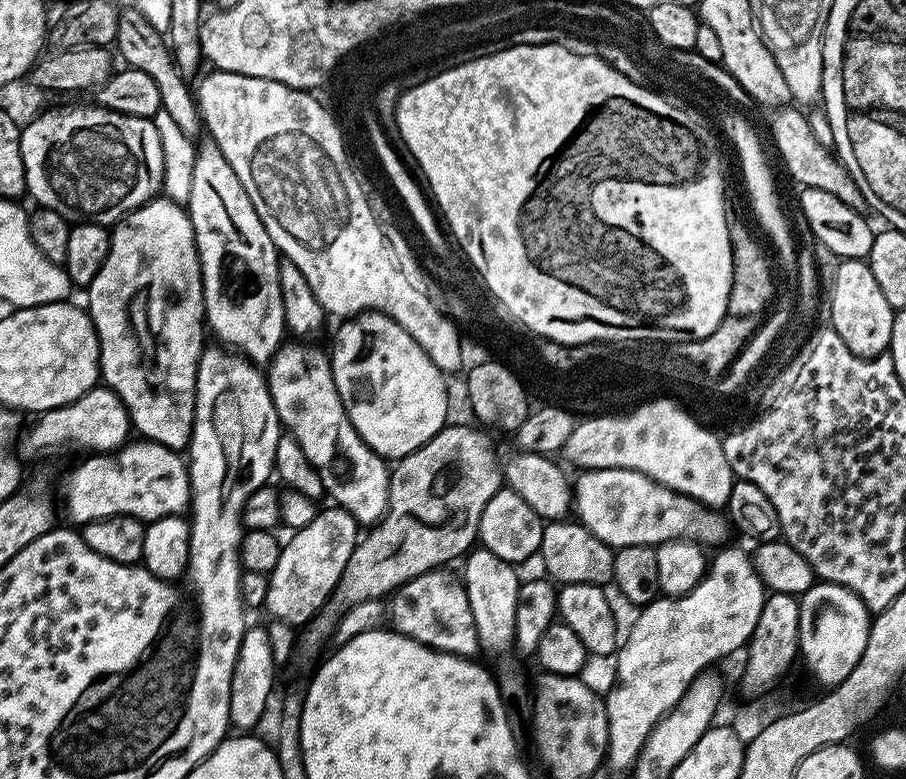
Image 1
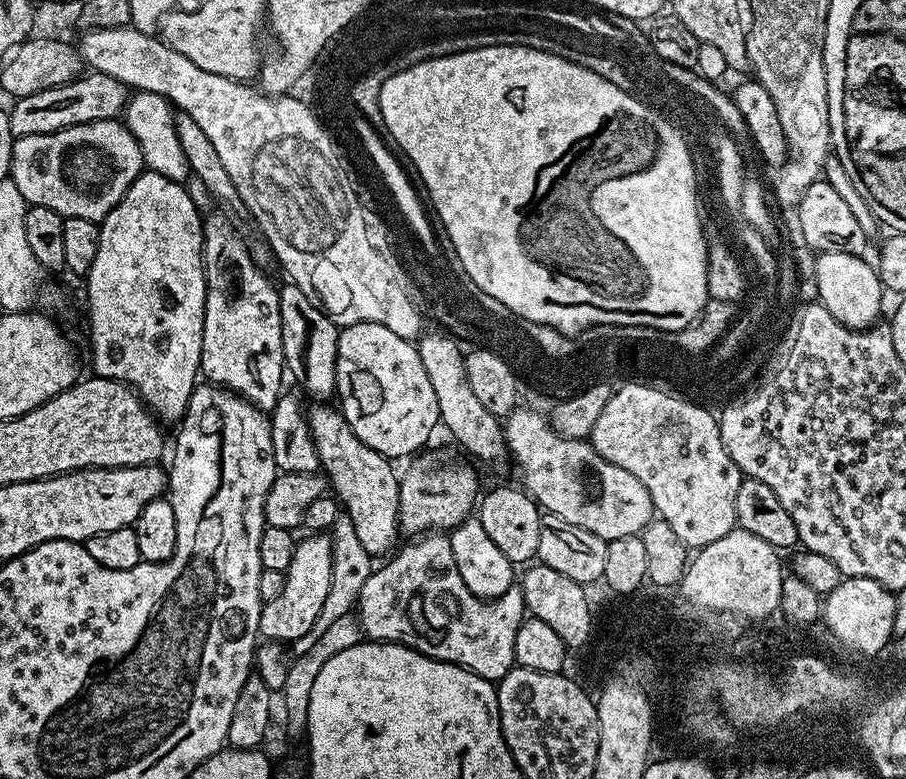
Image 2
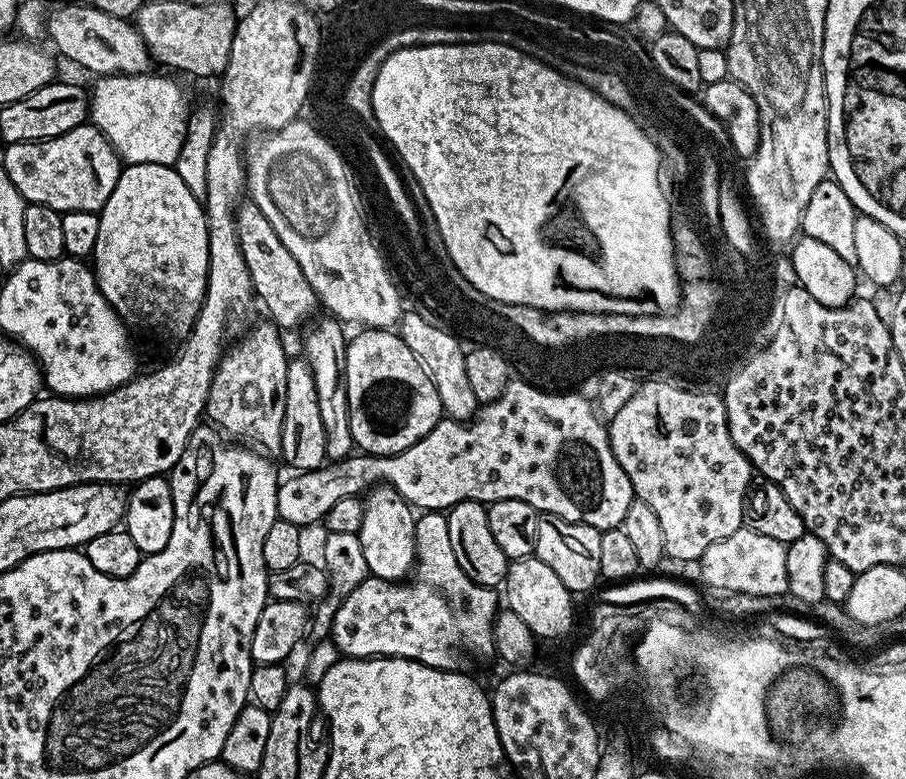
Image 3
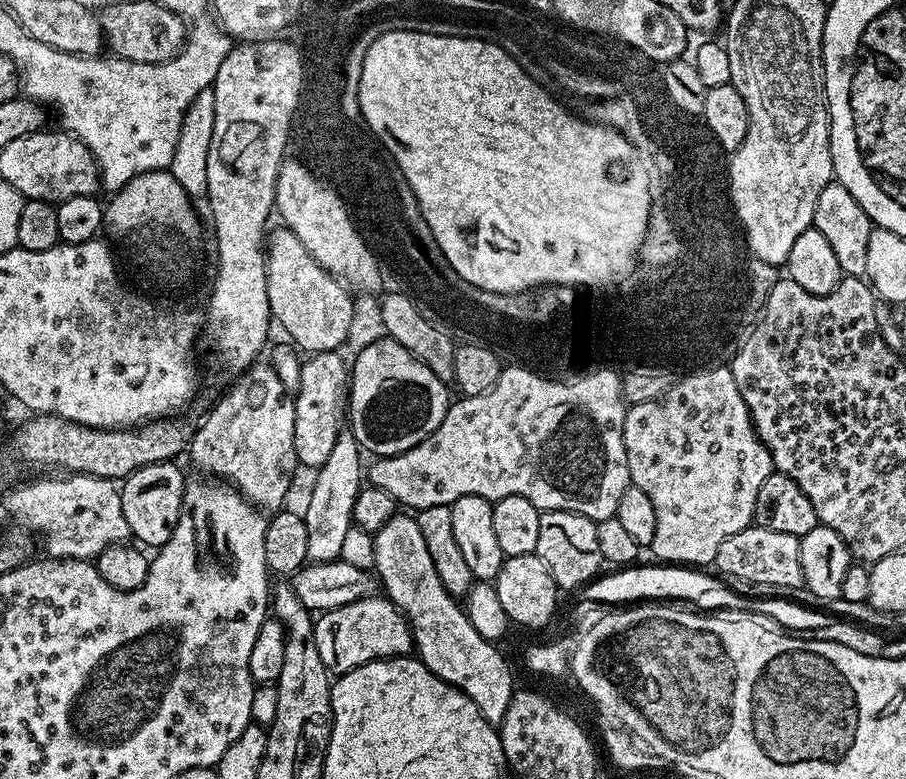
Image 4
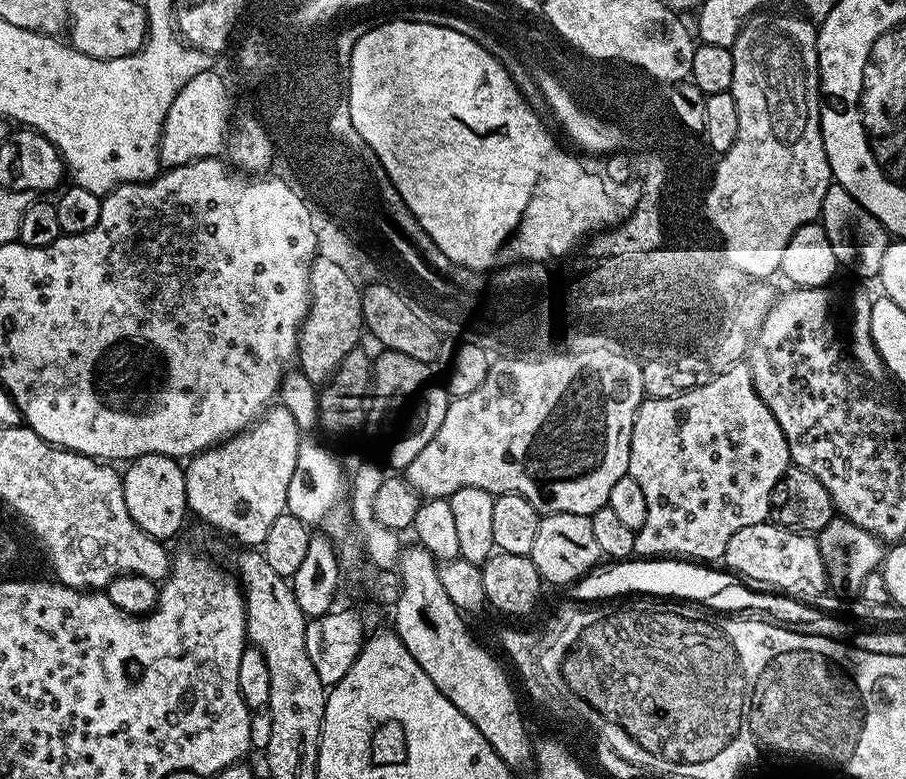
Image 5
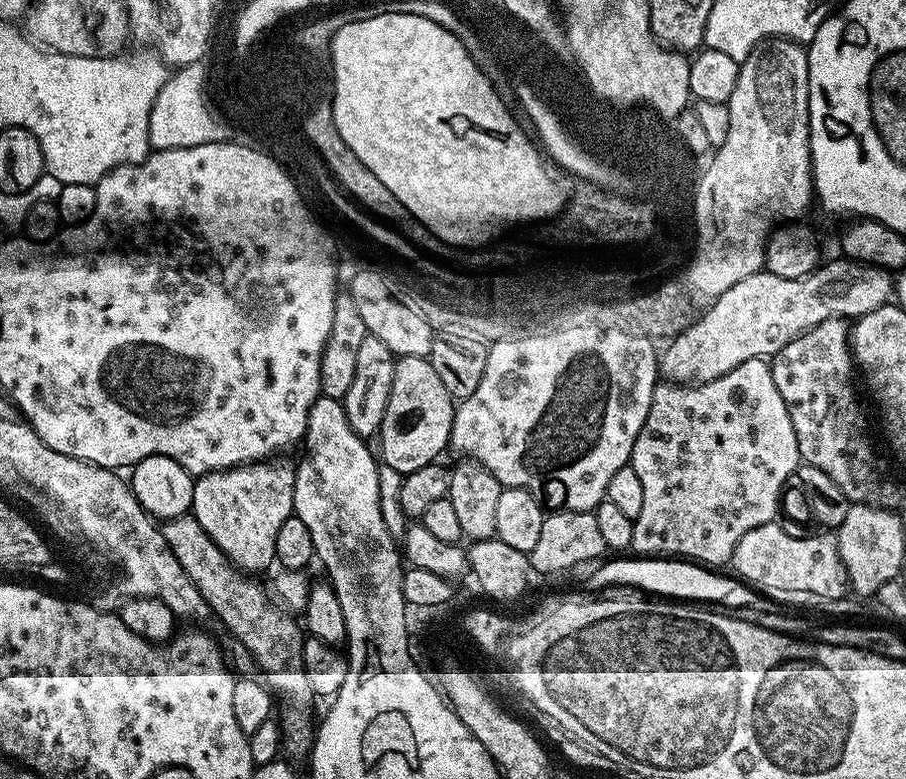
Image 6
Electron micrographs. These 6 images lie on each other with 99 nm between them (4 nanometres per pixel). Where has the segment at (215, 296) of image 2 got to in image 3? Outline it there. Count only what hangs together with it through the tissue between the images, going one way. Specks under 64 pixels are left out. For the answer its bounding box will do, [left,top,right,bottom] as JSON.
[207,322,290,454]

